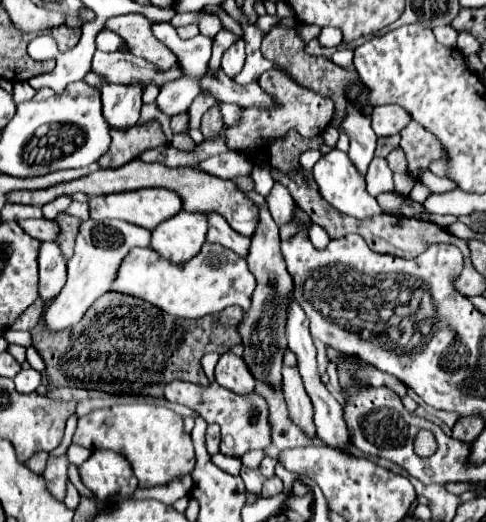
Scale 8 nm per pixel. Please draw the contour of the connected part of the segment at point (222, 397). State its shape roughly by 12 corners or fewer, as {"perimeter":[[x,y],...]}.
{"perimeter":[[171,381],[165,399],[221,427],[221,453],[241,457],[271,443],[267,403]]}

